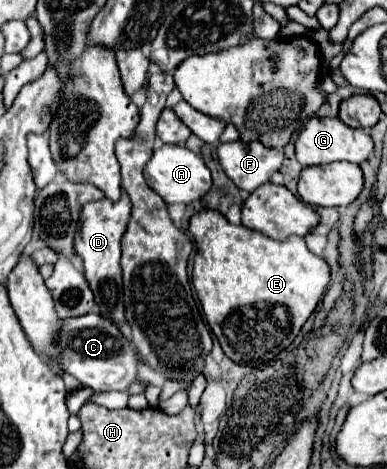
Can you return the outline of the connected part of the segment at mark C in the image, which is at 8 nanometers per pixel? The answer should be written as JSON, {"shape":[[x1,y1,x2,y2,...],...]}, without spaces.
{"shape":[[90,312,82,318,66,320,60,334,60,346,62,346,62,366,66,374,72,374,80,384,90,386,94,392,106,390,128,392,128,388,138,380,138,364,142,362,138,350,102,314]]}

